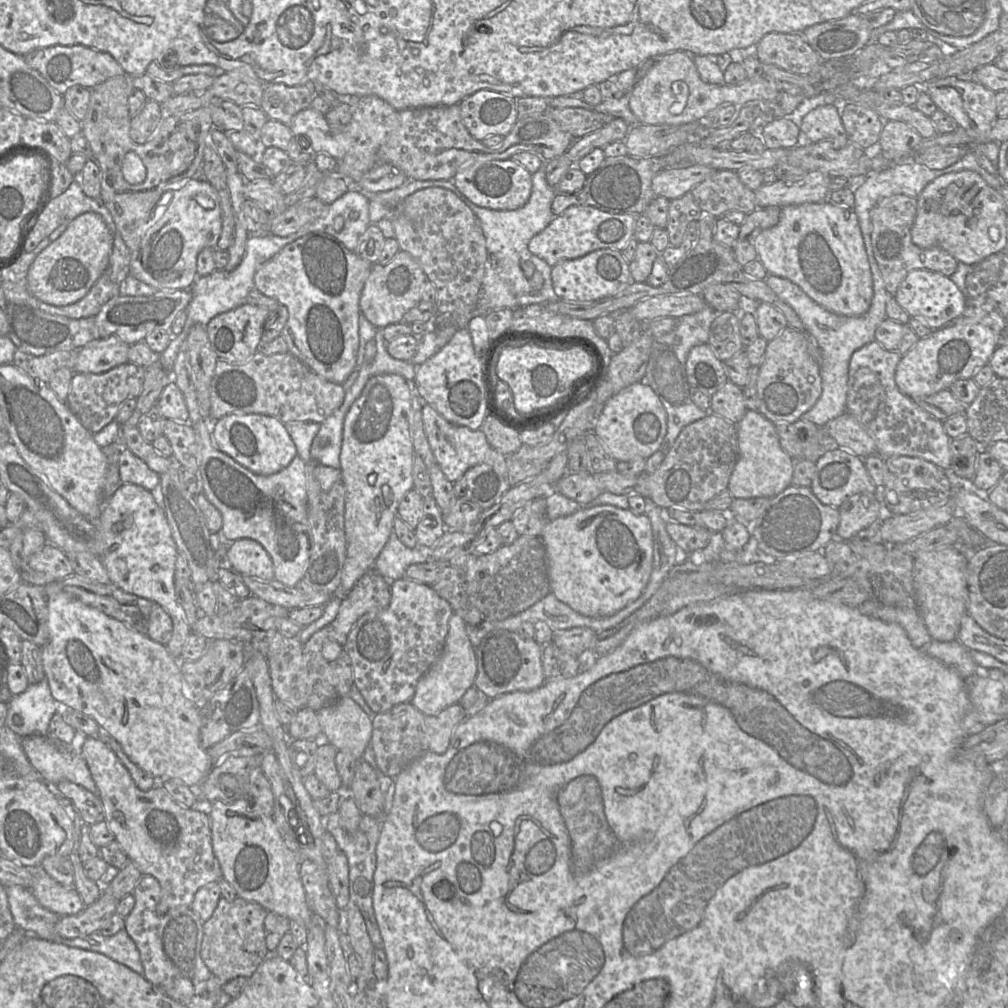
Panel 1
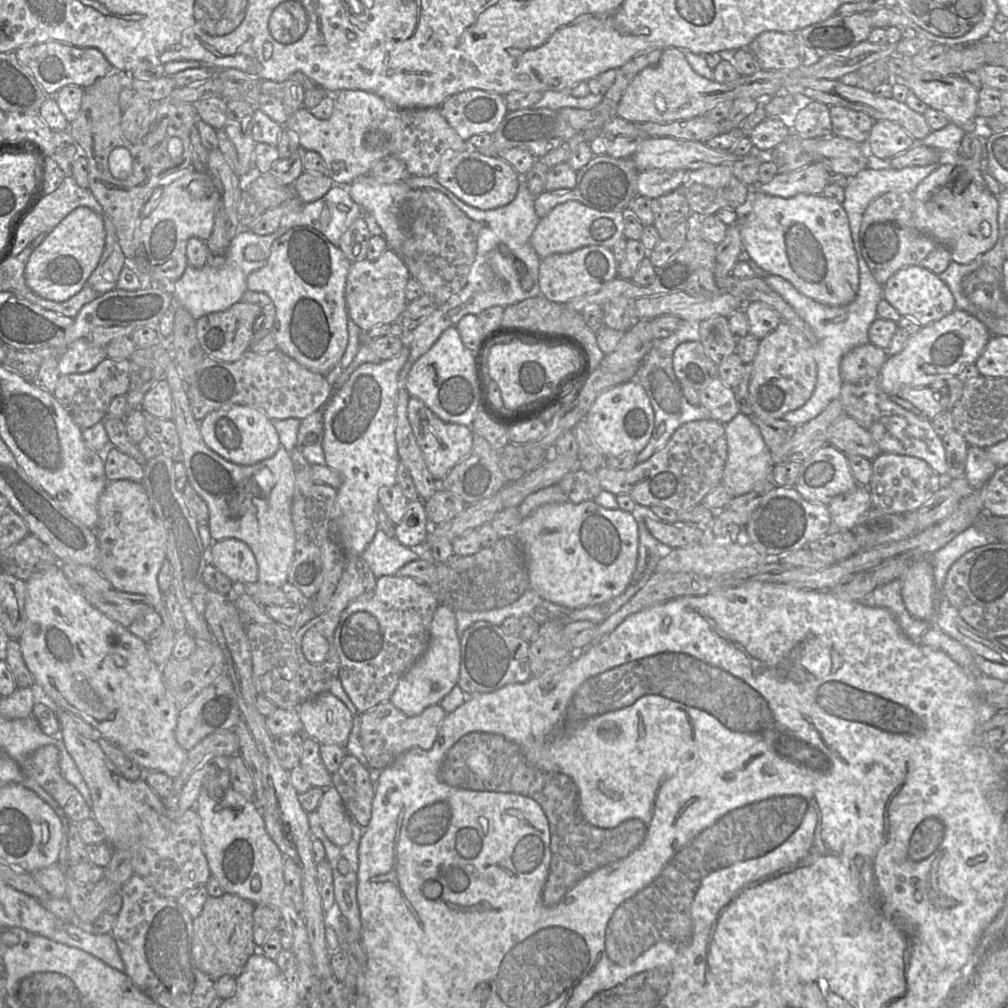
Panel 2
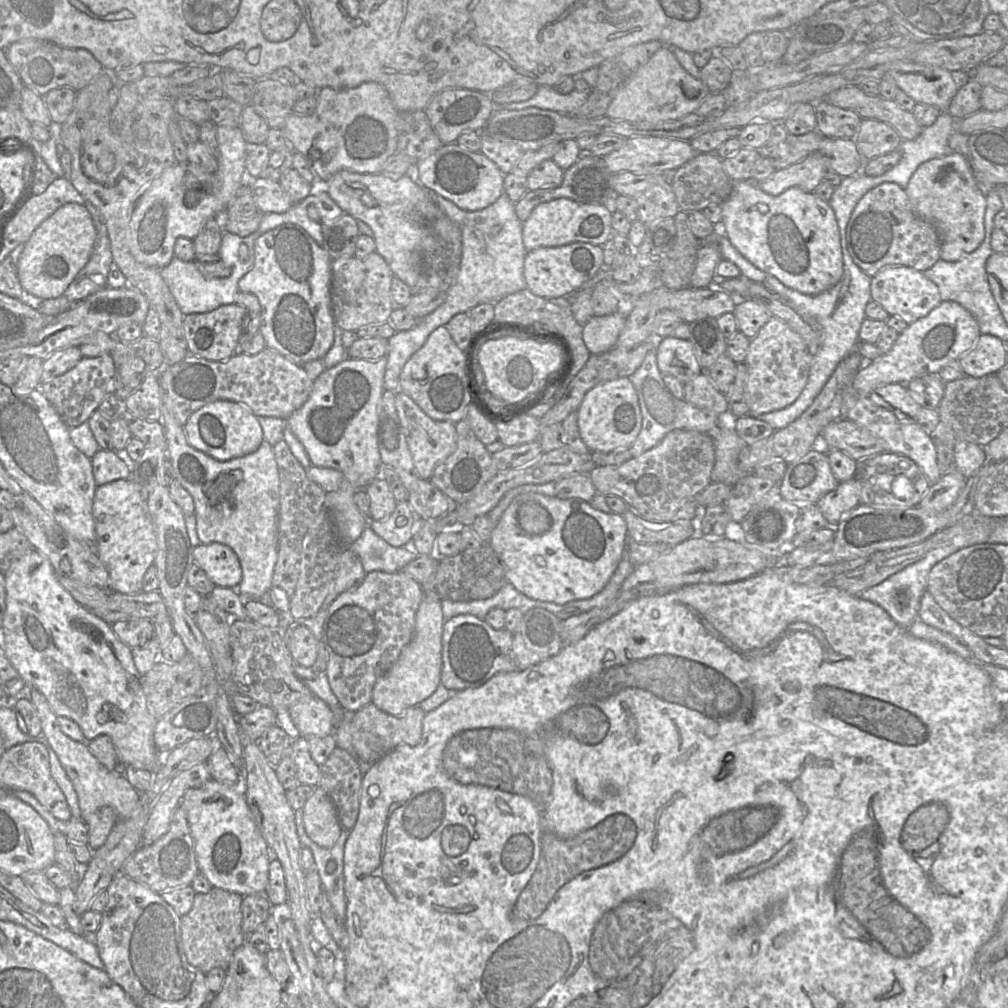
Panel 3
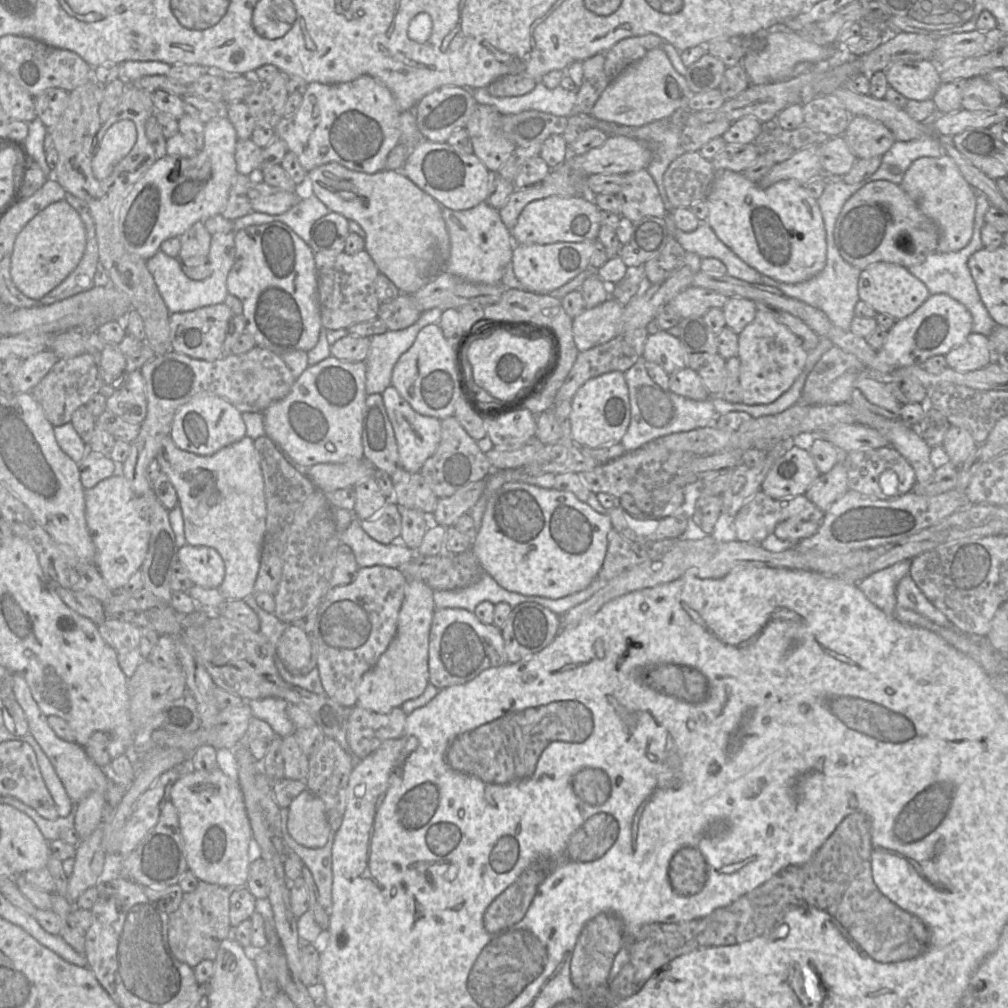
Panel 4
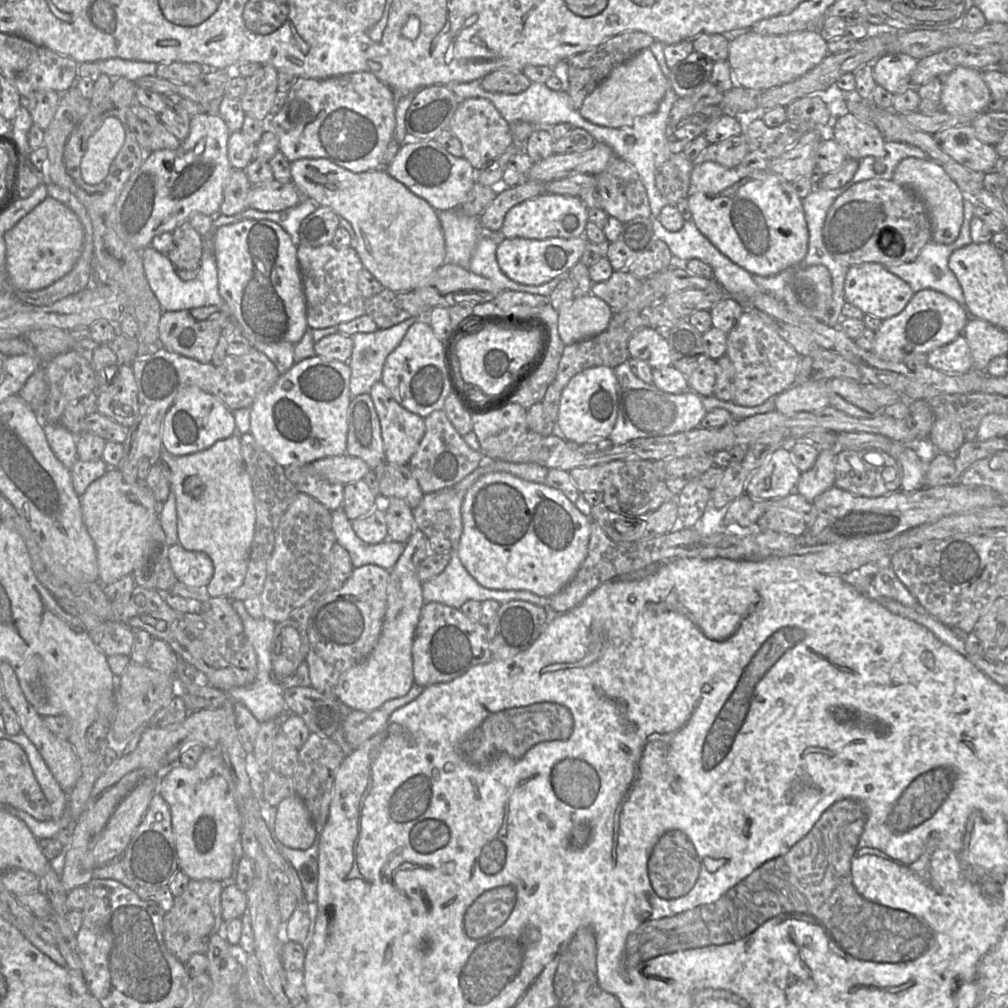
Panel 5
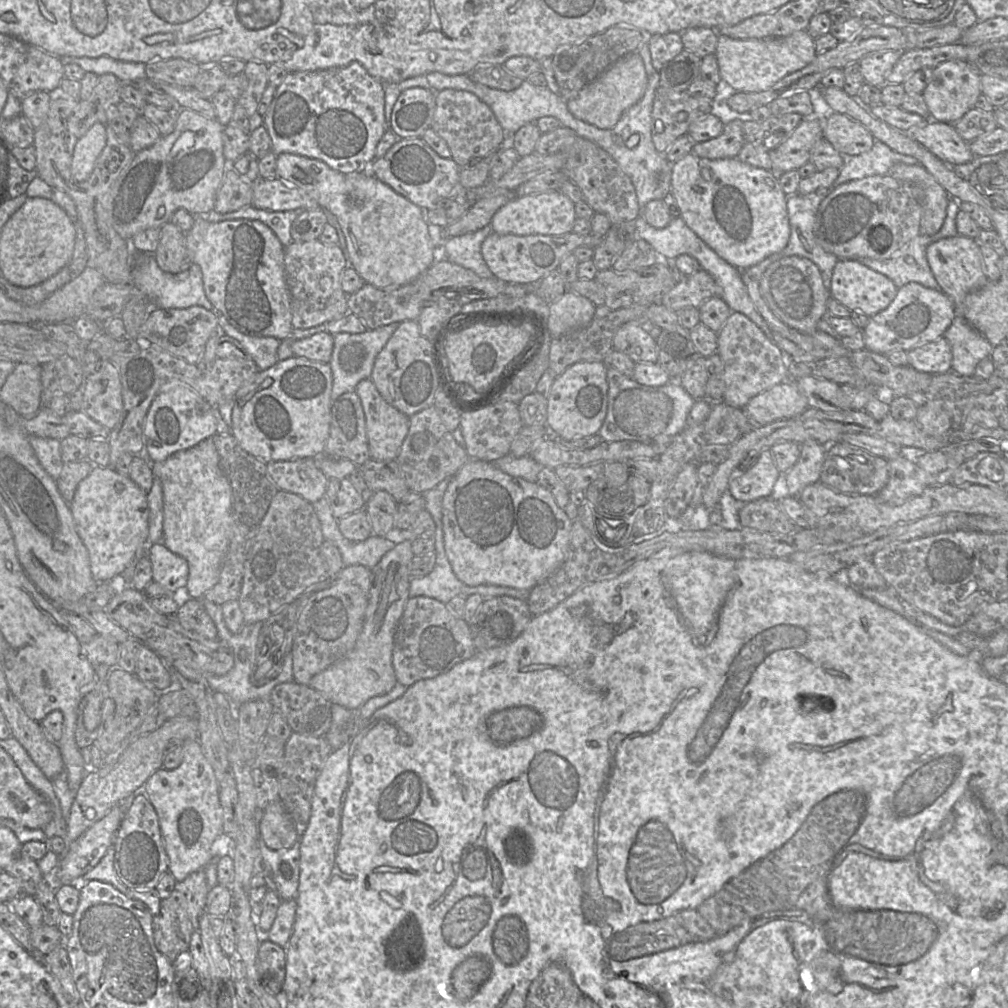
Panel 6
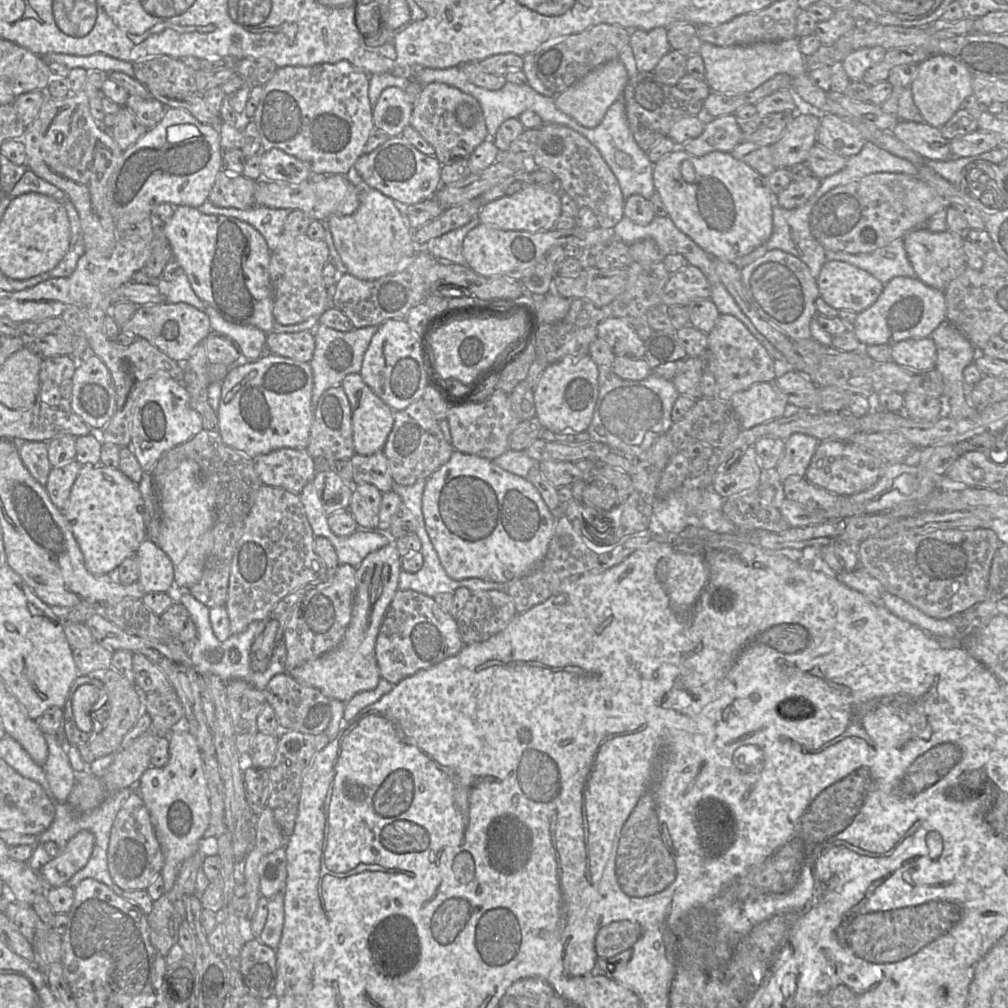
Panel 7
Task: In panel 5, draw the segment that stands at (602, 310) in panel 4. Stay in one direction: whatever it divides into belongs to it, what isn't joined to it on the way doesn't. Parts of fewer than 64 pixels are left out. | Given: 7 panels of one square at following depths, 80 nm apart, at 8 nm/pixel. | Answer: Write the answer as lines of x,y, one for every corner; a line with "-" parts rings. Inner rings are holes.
596,296
577,297
558,309
558,335
564,345
593,338
608,328
613,314
614,310

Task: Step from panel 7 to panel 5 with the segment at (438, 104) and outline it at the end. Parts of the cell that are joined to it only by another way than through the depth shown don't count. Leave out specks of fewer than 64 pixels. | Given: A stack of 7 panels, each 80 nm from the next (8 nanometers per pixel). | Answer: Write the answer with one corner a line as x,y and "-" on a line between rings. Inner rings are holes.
482,98
463,99
450,121
448,130
459,139
462,157
468,160
476,171
485,168
513,144
509,124
491,102

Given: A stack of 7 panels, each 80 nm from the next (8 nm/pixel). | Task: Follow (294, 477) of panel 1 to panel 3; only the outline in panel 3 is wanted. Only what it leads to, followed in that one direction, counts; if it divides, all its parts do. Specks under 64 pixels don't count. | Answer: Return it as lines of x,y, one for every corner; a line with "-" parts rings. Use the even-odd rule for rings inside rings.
170,413
162,415
165,429
166,459
172,476
191,495
196,519
196,532
202,544
218,542
229,546
238,556
242,569
240,583
232,589
244,598
263,598
272,588
272,579
278,558
278,512
280,505
279,473
273,446
263,442
258,450
230,460
219,460
188,444
184,426

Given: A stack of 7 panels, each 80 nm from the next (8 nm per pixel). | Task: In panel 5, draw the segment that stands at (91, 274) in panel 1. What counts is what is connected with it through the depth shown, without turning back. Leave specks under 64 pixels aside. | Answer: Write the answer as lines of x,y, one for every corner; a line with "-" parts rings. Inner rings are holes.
47,197
7,231
4,239
10,282
17,289
36,291
50,286
74,267
83,249
84,231
70,208

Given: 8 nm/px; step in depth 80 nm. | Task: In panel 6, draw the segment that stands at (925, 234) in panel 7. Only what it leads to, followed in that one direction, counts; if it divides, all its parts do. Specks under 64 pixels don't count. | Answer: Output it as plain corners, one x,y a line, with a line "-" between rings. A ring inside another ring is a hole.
956,235
942,238
928,245
926,257
929,267
940,286
941,292
953,300
957,315
964,311
964,300
968,293
985,286
990,280
982,271
980,245
973,239

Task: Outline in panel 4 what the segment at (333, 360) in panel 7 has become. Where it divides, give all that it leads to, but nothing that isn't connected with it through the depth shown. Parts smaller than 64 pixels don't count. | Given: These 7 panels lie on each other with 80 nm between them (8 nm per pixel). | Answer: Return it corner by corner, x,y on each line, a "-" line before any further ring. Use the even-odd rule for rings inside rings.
443,307
426,310
407,328
388,330
369,338
369,351
364,360
367,394
381,394
391,385
392,371
399,357
412,346
423,327
438,323
445,310

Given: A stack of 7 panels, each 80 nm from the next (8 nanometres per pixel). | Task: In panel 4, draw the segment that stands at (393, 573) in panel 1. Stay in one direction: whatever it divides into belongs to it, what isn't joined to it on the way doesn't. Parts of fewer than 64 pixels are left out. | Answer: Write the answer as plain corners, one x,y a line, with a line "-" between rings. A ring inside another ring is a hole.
353,519
350,525
339,533
342,544
349,546
360,568
386,566
397,569
406,567
415,557
408,546
382,544
372,539
360,526
359,519

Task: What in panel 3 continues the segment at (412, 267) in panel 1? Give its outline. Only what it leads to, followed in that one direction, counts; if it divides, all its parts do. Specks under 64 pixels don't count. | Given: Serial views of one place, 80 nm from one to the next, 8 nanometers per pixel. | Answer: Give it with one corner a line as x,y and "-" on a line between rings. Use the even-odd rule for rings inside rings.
373,252
365,258
337,258
331,264
331,311
337,328
356,332
359,328
387,322
394,309
390,288
394,274
384,258

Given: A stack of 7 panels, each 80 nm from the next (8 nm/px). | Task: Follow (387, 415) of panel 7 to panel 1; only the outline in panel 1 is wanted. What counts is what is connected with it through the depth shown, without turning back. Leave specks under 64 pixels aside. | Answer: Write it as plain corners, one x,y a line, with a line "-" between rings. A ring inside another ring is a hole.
419,400
419,405
428,443
441,471
449,481
455,482
468,469
489,458
492,447
481,430
473,430
447,421
434,407
422,400

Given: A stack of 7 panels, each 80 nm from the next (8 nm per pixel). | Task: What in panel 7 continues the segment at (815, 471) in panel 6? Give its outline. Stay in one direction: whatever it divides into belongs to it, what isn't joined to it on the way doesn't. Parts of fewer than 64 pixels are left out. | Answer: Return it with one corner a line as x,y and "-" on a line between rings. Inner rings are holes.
794,433
785,440
784,454
774,468
781,483
792,475
805,476
819,442
817,438
803,433

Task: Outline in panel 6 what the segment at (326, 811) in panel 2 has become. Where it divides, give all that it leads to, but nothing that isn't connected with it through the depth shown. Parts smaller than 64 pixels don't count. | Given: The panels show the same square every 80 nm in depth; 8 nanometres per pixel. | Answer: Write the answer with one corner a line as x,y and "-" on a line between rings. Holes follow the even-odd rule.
279,801
264,809
260,834
266,846
273,850
288,849
300,841
293,820

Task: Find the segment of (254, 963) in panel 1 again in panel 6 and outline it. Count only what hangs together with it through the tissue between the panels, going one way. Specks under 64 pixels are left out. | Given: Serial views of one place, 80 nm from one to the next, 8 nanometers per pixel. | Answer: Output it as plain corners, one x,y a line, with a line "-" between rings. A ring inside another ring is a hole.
203,869
189,874
177,882
170,896
162,899
160,911
153,918
155,946
165,957
173,961
180,953
188,951
191,937
199,927
199,918
206,912
206,900
210,890

